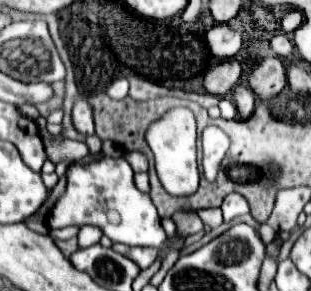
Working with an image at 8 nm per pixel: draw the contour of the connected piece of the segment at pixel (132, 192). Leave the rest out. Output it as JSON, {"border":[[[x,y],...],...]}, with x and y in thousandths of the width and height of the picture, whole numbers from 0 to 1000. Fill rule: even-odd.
{"border":[[[338,536],[318,557],[293,557],[286,570],[228,564],[215,584],[215,660],[203,687],[177,701],[158,729],[151,770],[164,790],[209,777],[267,777],[299,770],[331,790],[363,832],[389,832],[402,845],[479,845],[518,852],[537,825],[537,804],[518,777],[511,735],[486,694],[486,680],[447,660],[428,632],[428,584],[395,543]]]}

